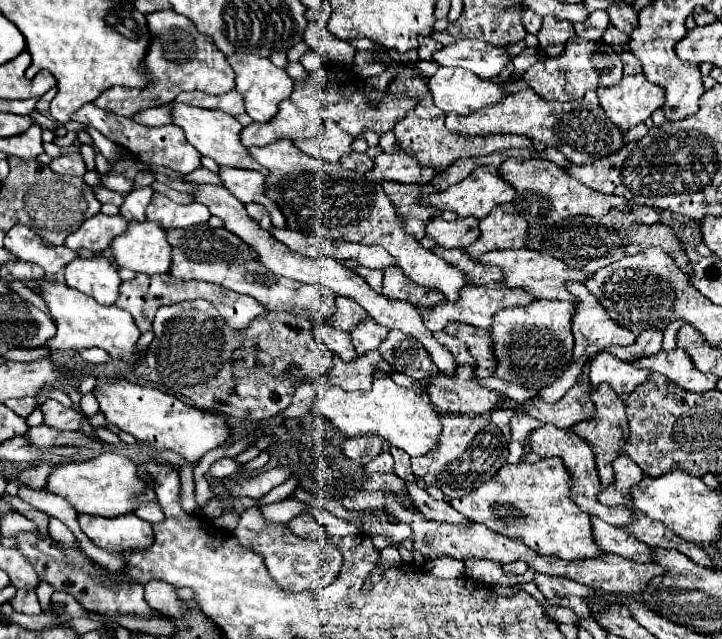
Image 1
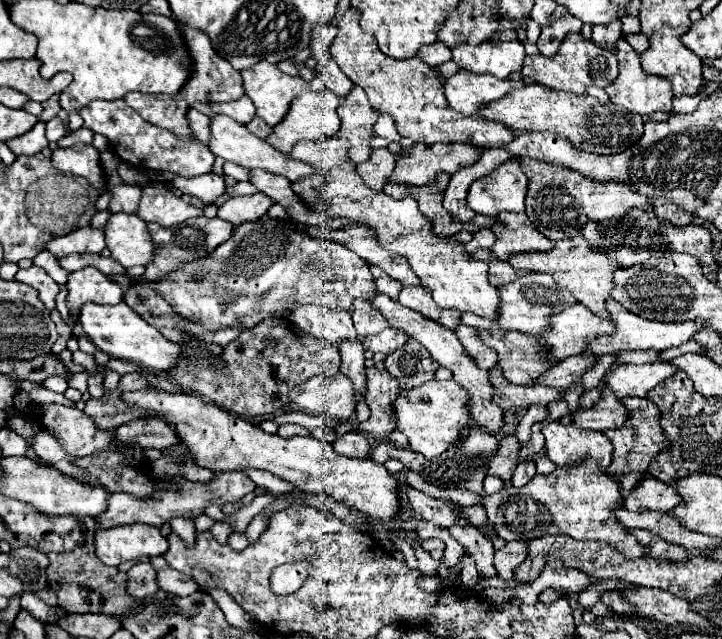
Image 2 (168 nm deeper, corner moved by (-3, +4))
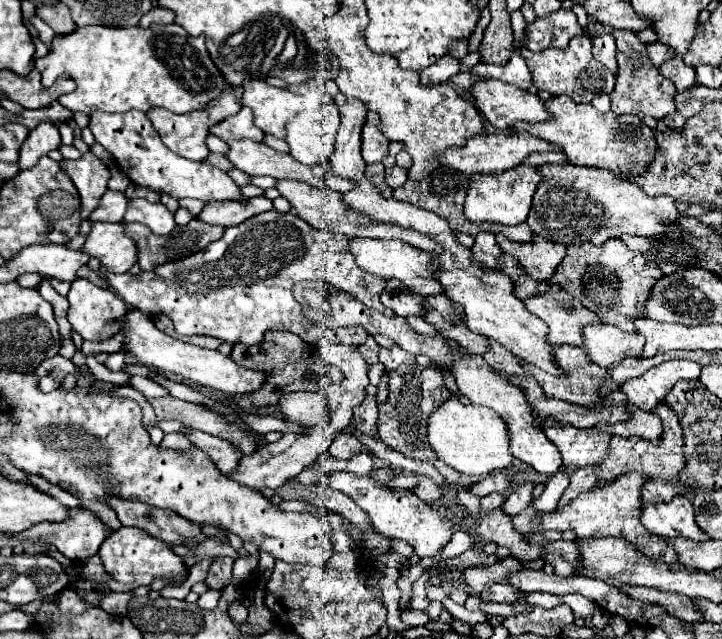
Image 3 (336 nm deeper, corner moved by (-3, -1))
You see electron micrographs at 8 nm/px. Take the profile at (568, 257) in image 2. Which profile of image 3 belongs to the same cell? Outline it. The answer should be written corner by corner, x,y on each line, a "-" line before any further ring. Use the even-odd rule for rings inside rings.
610,238
600,246
570,244
564,260
558,264
554,276
550,278
550,284
558,284
568,294
580,298
582,304
588,306
602,322
614,324
626,332
634,332
630,316
642,316
640,304
644,302
644,296
648,296
648,288
660,276
664,274
658,266
648,264
642,254
630,252
622,240

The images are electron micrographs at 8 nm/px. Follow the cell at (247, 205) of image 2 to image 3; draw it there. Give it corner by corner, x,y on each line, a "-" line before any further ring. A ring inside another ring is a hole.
258,196
258,198
248,198
242,202
228,200
228,202
208,202
208,206
198,214
200,220
208,224
220,224
220,226
236,226
242,224
244,220
272,210
272,200

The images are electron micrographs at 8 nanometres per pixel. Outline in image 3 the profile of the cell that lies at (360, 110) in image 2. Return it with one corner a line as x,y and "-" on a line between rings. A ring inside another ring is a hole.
368,112
362,126
362,158
366,164
374,164
380,162
386,154
388,140
384,140
384,134
380,132
380,122
376,120
376,114

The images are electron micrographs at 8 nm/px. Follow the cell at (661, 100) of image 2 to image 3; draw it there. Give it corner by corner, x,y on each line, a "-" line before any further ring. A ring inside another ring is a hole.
588,20
588,32
590,36
602,34
602,30
608,30
616,38
616,58
618,58
618,72
616,72
616,86
610,94
612,100
612,112
616,114
636,114
640,118
652,116
652,118
664,118
666,114
674,112
674,84
672,80
656,74
656,66
646,56
646,46
636,38
634,32
616,32
612,28
604,28
602,24
596,24
594,20

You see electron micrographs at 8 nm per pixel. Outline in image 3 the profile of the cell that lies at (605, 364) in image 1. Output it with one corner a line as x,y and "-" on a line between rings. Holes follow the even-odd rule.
670,360
660,366
650,368
644,376
626,380
620,390
628,396
628,402
638,406
640,410
652,410
660,404
666,392
678,380
696,380
700,376
700,364
690,360

